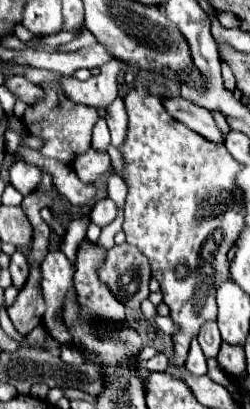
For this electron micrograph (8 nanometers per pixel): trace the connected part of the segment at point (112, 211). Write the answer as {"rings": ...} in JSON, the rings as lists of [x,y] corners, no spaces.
{"rings":[[[107,197],[107,199],[97,201],[97,203],[91,207],[89,217],[91,217],[91,221],[97,223],[99,227],[105,227],[105,225],[109,225],[109,223],[117,217],[117,211],[119,211],[117,203]]]}

